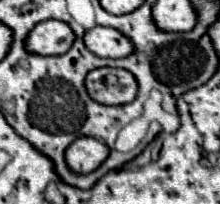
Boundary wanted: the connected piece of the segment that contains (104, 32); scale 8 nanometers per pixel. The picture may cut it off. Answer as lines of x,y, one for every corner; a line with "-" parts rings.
94,27
86,31
86,47
98,57
112,57
122,59
134,53
132,41
112,27

